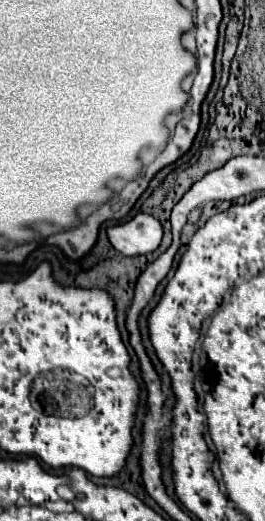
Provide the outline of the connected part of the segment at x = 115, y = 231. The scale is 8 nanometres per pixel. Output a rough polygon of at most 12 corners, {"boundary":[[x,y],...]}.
{"boundary":[[139,212],[107,228],[111,246],[123,256],[141,256],[161,244],[163,228]]}

